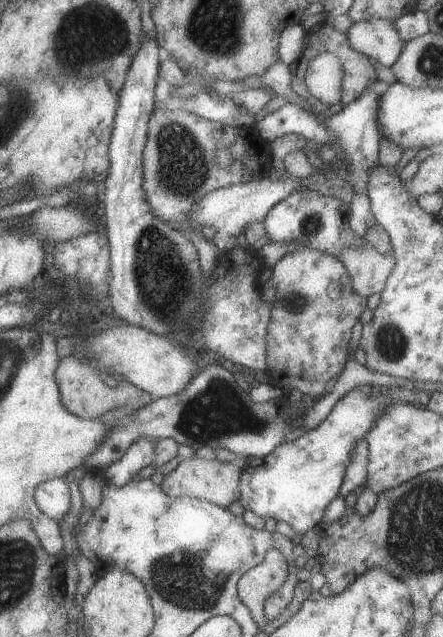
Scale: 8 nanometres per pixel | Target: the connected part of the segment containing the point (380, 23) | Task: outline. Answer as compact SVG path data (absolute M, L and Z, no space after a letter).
M375 19L354 23L347 31L348 41L356 51L391 68L400 59L405 43L393 21Z

